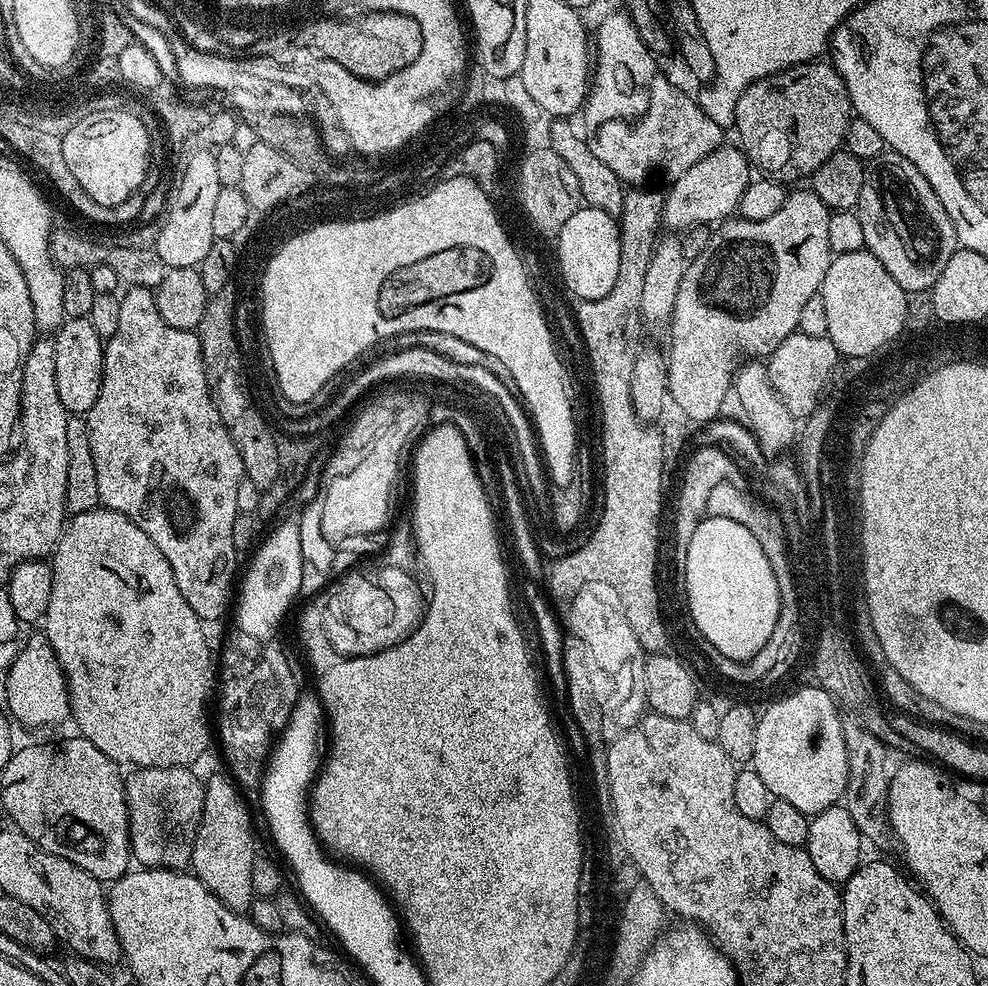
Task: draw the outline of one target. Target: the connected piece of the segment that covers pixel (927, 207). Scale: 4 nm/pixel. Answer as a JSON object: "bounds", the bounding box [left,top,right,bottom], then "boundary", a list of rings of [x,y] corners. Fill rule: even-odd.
{"bounds":[854,151,958,293],"boundary":[[[885,151],[865,163],[864,173],[862,174],[862,194],[858,194],[858,202],[854,211],[858,222],[862,222],[862,238],[864,239],[865,249],[872,252],[874,258],[878,258],[878,262],[882,262],[882,266],[886,266],[886,274],[890,274],[890,278],[894,278],[894,282],[898,282],[898,286],[902,286],[902,290],[906,293],[927,292],[934,287],[942,274],[942,270],[946,270],[946,262],[950,262],[952,255],[958,251],[956,231],[950,222],[950,214],[946,214],[946,206],[942,206],[942,202],[938,202],[938,194],[934,194],[934,186],[930,186],[930,182],[926,182],[926,178],[922,178],[922,174],[918,170],[918,166],[914,166],[914,162],[902,158],[897,152]]]}

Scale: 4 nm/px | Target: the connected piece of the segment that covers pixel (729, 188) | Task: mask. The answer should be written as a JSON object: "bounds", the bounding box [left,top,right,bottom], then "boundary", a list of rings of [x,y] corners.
{"bounds":[662,146,750,230],"boundary":[[[721,146],[714,149],[702,162],[694,162],[682,178],[671,181],[664,198],[662,224],[668,230],[688,228],[691,224],[723,222],[740,207],[740,199],[750,179],[750,161],[739,147]]]}

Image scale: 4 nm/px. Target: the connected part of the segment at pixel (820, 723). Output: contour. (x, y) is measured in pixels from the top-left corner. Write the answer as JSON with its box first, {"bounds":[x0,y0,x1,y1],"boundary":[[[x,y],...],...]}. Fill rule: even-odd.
{"bounds":[751,691,848,818],"boundary":[[[825,691],[821,694],[802,694],[800,698],[785,698],[784,704],[765,707],[764,713],[761,711],[758,716],[751,767],[756,769],[758,778],[766,782],[766,790],[770,790],[775,799],[798,806],[798,810],[810,818],[832,804],[841,803],[846,790],[848,760],[845,725],[840,722],[840,712],[836,707],[838,704],[833,695]]]}

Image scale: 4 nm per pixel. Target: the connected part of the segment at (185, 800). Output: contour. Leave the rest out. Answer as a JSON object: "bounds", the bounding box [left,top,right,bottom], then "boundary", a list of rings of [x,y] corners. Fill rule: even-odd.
{"bounds":[125,767,204,870],"boundary":[[[191,767],[186,768],[137,768],[128,776],[125,788],[125,801],[128,803],[129,814],[129,842],[131,844],[131,859],[137,865],[146,868],[174,868],[184,870],[192,863],[192,851],[194,850],[194,842],[196,841],[196,831],[200,825],[200,816],[202,815],[202,806],[204,805],[204,784],[202,780],[192,773]]]}

